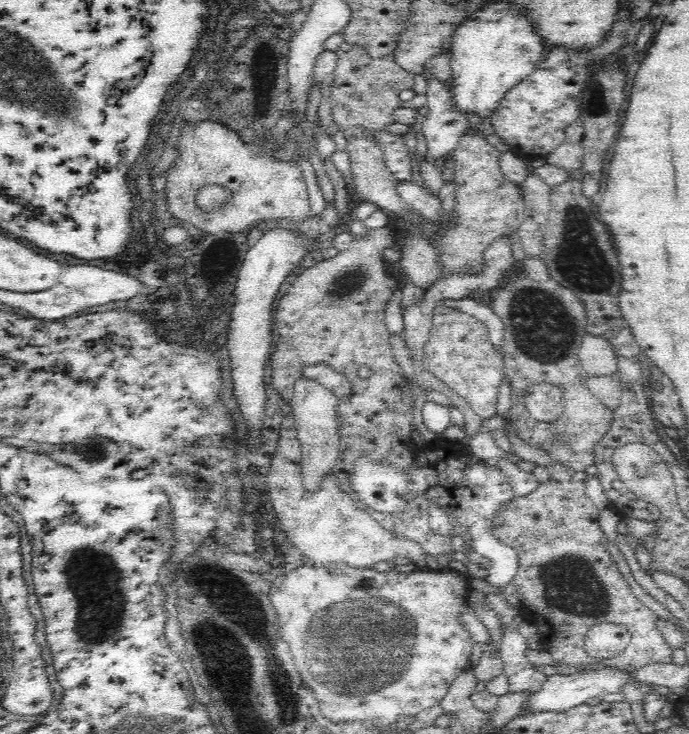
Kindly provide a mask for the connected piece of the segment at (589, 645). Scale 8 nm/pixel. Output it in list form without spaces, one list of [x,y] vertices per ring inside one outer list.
[[[604,623],[592,628],[585,636],[585,649],[590,656],[607,659],[620,654],[630,643],[632,636],[624,625]]]

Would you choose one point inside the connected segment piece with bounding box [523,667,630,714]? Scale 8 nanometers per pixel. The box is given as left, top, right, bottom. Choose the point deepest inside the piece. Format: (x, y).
(559, 693)

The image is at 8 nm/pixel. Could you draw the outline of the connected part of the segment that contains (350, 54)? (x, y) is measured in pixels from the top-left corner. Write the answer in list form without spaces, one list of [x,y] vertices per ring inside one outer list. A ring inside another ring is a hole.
[[[346,43],[336,51],[339,60],[333,75],[336,80],[331,88],[331,109],[335,124],[342,128],[347,140],[350,137],[368,137],[368,139],[375,140],[374,136],[368,134],[368,130],[386,130],[384,126],[392,122],[392,114],[398,108],[398,94],[402,90],[412,89],[415,83],[413,81],[415,76],[396,64],[394,50],[385,56],[376,58],[370,57],[367,49],[368,47],[364,45]]]

